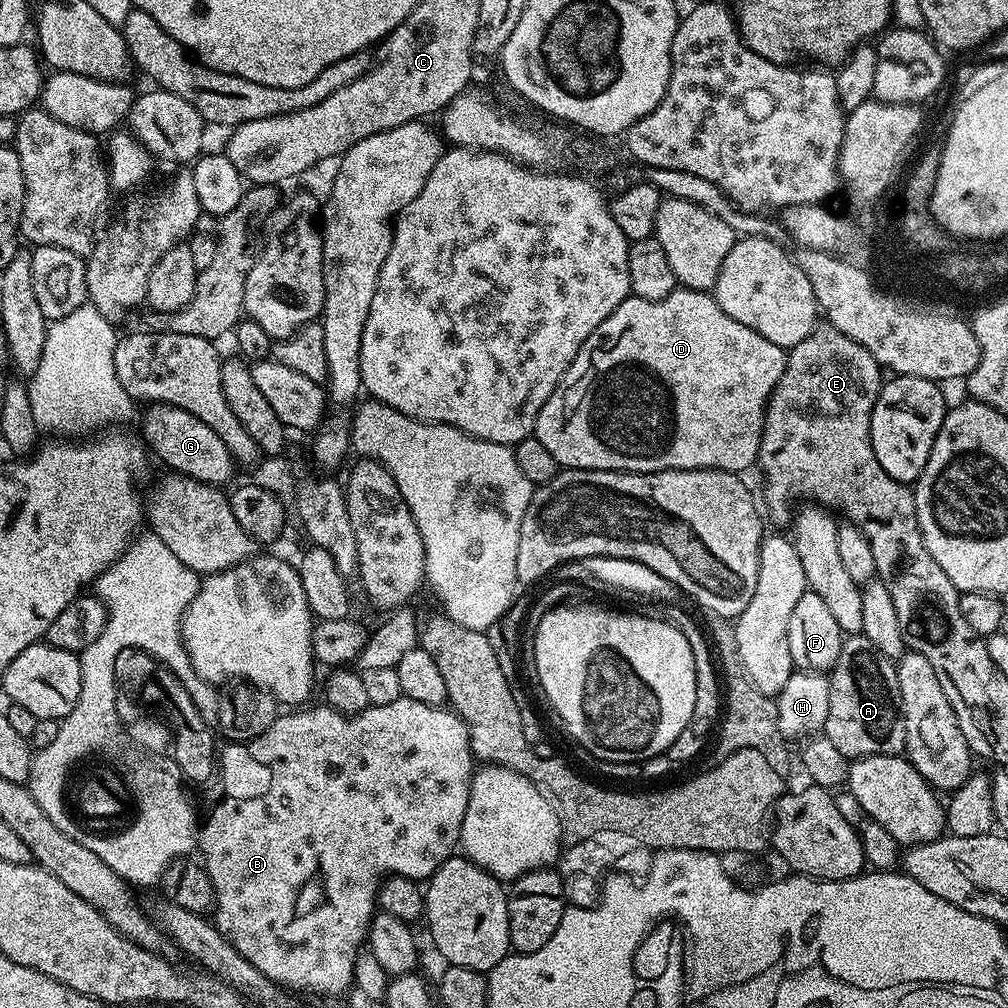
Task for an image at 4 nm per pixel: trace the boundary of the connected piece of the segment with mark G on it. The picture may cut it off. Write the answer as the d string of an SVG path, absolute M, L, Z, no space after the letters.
M153 403L152 408L144 416L144 436L142 440L149 449L156 451L156 456L165 464L165 469L179 472L182 476L189 476L203 484L224 486L232 476L232 471L238 468L232 459L230 450L226 450L226 442L206 426L199 418L194 418L181 408L173 404Z

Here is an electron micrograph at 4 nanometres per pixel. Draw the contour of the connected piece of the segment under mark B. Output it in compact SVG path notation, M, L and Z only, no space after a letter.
M403 694L397 697L397 700L388 700L385 704L373 703L353 716L343 716L327 706L304 706L299 710L288 710L285 716L284 713L277 715L274 723L260 736L247 742L225 743L225 748L223 745L219 753L218 768L222 776L224 772L224 797L213 806L208 821L205 824L203 821L198 828L199 859L208 871L216 895L214 923L243 958L258 966L266 978L284 990L293 988L296 992L317 992L320 996L347 993L354 984L358 950L365 947L368 927L378 911L380 881L385 876L405 876L417 882L427 881L436 873L438 866L442 866L442 862L449 860L457 851L474 771L468 725L451 707L418 702Z

